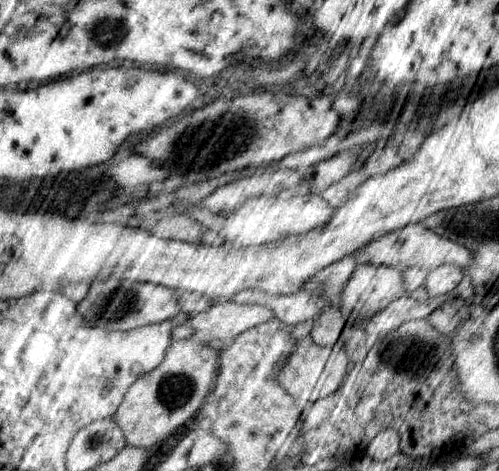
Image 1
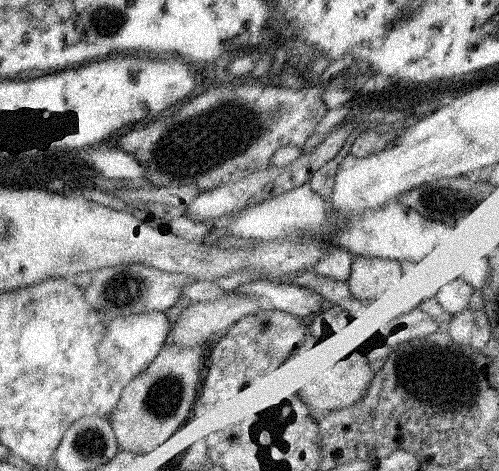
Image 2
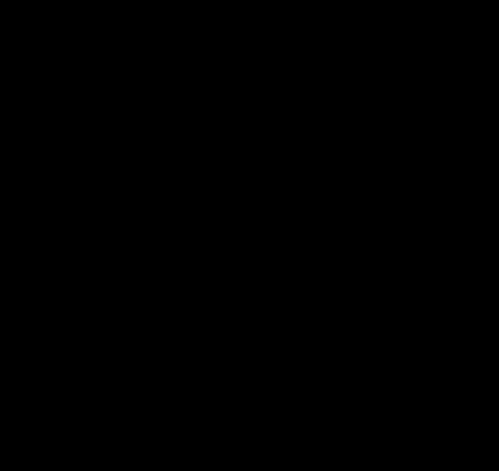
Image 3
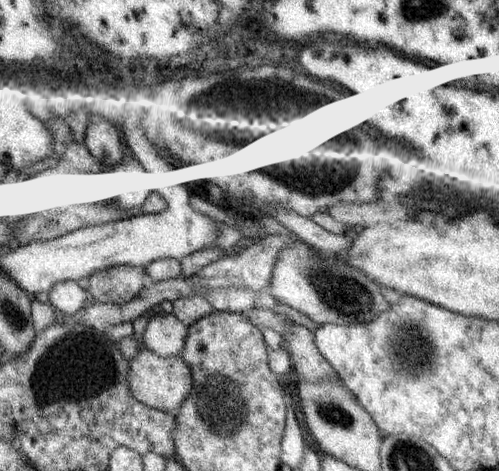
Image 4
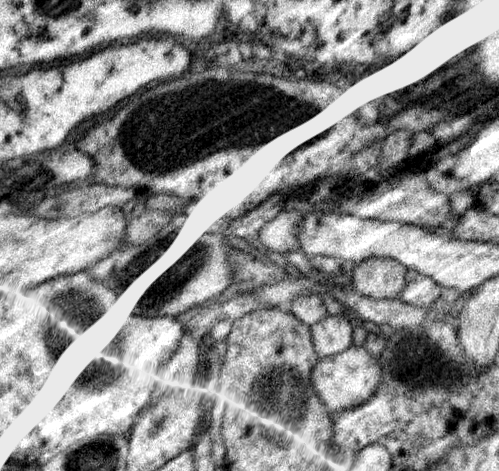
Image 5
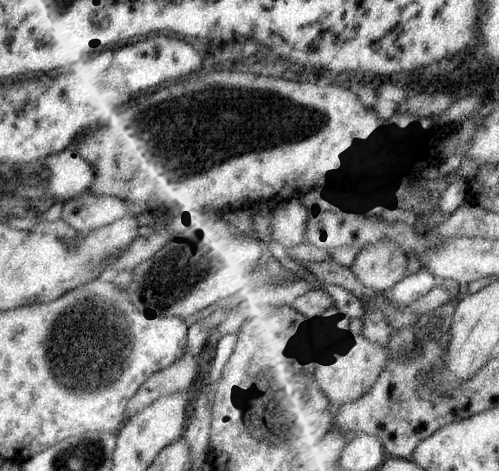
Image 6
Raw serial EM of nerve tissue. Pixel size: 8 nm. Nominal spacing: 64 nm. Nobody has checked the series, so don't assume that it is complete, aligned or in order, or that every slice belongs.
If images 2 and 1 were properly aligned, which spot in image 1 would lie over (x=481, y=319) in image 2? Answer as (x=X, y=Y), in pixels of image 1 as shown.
(x=464, y=302)

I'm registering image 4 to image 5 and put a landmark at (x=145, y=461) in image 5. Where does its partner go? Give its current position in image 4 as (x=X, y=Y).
(x=364, y=460)

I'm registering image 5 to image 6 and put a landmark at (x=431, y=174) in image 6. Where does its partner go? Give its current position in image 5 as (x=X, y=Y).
(x=434, y=183)

